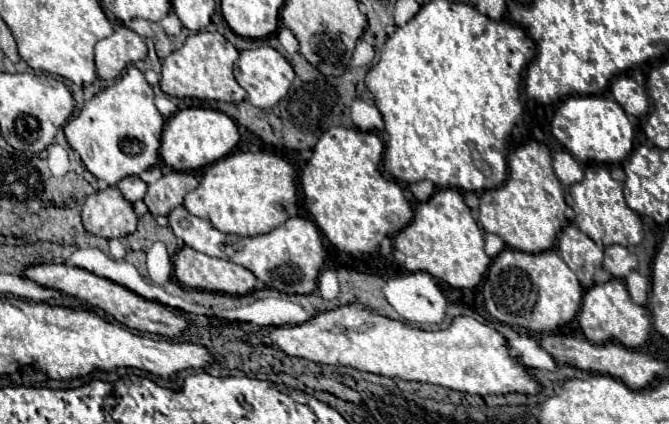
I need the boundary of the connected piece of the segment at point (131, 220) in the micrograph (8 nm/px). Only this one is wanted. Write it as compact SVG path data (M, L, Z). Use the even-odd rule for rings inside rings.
M117 187L99 189L93 195L89 195L83 203L81 215L85 229L105 239L125 237L133 233L137 225L133 205L127 203L127 199L123 199Z

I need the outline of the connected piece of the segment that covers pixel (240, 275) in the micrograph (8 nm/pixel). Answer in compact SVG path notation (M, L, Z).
M183 247L177 255L175 255L175 277L179 283L183 283L185 287L193 287L193 289L207 289L207 291L219 291L219 293L229 293L229 295L245 295L251 293L259 287L259 279L245 267L231 263L227 259L217 259L217 257L209 257L205 253L199 253L191 247Z

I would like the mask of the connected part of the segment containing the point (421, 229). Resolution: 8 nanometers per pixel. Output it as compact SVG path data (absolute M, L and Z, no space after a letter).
M439 189L429 201L419 203L413 221L393 241L405 253L405 267L409 271L427 271L455 289L479 285L491 265L491 257L483 251L483 233L457 189Z

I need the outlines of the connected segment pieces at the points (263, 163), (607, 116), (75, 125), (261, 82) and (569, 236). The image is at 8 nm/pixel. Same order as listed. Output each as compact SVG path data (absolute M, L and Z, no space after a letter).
M236 150L225 159L215 161L213 165L205 169L201 185L185 197L183 205L191 215L209 219L213 227L223 233L233 233L233 235L243 235L243 237L269 233L281 223L285 223L289 217L297 215L297 187L295 187L293 177L295 177L295 169L291 167L291 163L283 161L275 153L265 150L255 153Z
M593 95L565 99L551 121L551 133L581 163L621 163L633 151L635 127L615 99Z
M127 67L121 79L97 93L91 101L85 103L81 113L73 117L65 127L65 137L69 145L81 155L85 167L107 185L117 185L123 177L139 175L141 171L151 169L159 161L159 143L161 143L161 129L163 129L163 115L153 105L153 89L145 81L143 73L137 67Z
M257 47L257 49L241 51L239 59L235 61L233 73L235 73L237 83L247 91L249 101L259 109L269 109L275 103L279 103L287 95L287 91L295 79L295 73L291 69L291 65L287 63L287 59L273 47Z
M569 223L559 237L559 253L571 271L575 271L579 283L583 287L591 287L593 275L603 263L603 249L585 233L581 233L577 225Z

